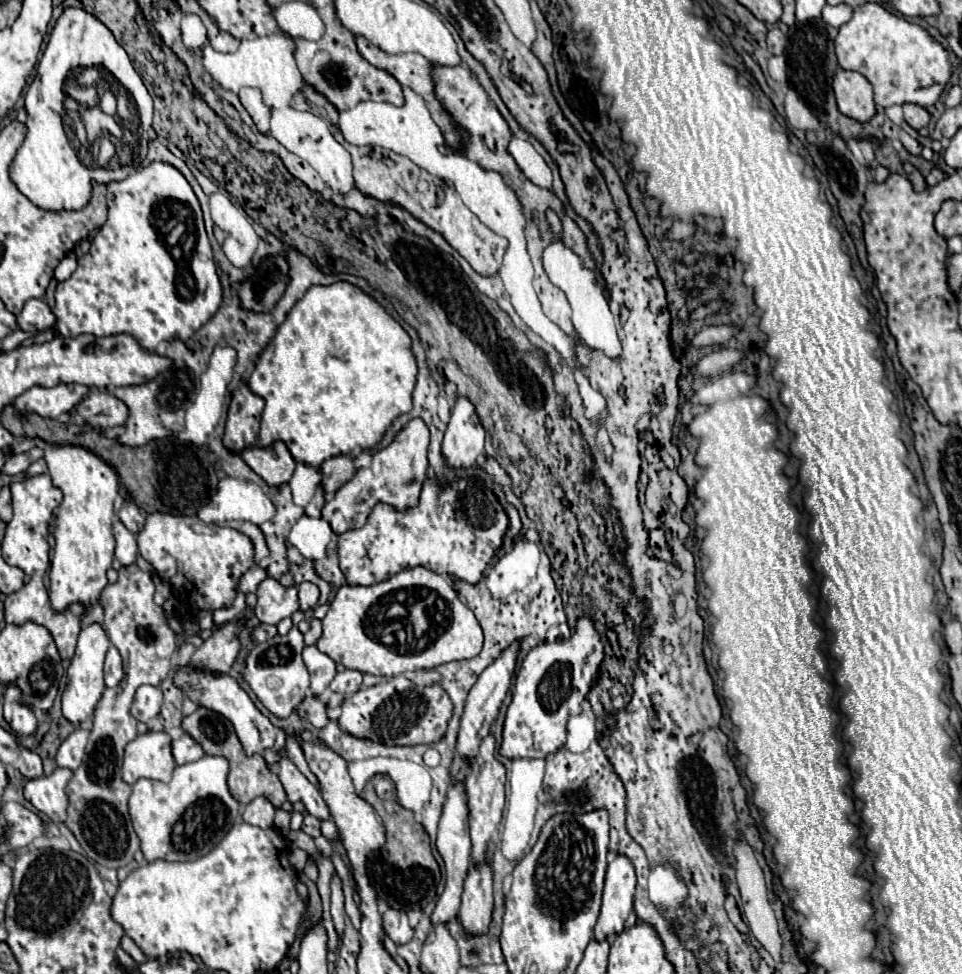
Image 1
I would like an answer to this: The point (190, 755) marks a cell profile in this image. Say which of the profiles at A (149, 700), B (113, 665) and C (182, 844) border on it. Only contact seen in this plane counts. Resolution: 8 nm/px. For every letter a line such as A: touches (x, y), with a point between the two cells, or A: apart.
A: apart
B: apart
C: touches (190, 761)

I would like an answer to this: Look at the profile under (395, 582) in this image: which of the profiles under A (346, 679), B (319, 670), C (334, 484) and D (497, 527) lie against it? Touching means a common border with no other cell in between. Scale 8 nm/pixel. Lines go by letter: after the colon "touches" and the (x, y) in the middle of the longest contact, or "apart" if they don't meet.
A: touches (355, 669)
B: touches (326, 654)
C: apart
D: touches (400, 571)

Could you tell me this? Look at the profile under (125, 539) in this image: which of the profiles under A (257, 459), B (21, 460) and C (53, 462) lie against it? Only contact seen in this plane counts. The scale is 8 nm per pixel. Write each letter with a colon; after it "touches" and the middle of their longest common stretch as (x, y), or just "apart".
A: apart
B: apart
C: touches (113, 537)

